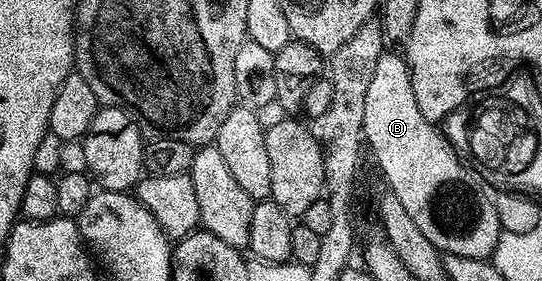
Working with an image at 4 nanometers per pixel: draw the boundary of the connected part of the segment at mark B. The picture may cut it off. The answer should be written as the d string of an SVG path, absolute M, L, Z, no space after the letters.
M381 54L375 64L364 102L363 129L368 154L373 154L389 182L388 190L399 197L423 237L445 255L489 259L503 233L493 199L485 196L486 188L458 159L448 138L419 113L415 89L411 89L411 73L400 54Z

